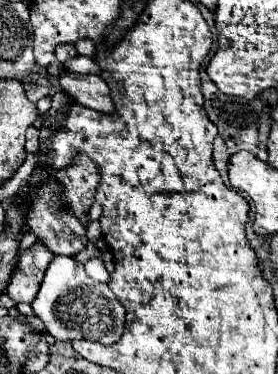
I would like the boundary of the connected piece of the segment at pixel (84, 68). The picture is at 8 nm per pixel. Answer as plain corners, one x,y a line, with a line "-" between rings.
77,55
77,57
69,59
69,61
65,61
63,67
69,67
71,73
79,73
79,75
99,73
99,67
97,67
97,63
95,63
93,57
81,57
81,55

